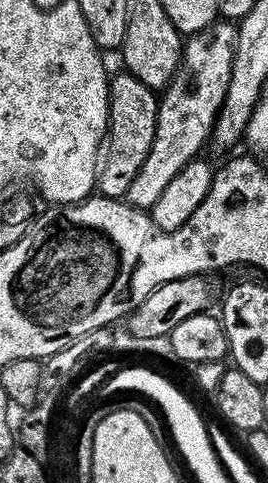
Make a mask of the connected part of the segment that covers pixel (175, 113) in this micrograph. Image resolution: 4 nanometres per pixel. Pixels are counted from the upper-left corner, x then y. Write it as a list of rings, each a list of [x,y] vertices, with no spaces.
[[[217,21],[184,39],[184,52],[178,69],[158,99],[160,108],[158,125],[154,129],[154,145],[150,145],[150,153],[146,153],[146,161],[142,161],[142,169],[138,169],[126,196],[126,202],[132,207],[151,209],[154,201],[158,201],[170,186],[170,181],[182,173],[191,159],[203,152],[200,150],[204,142],[207,144],[211,140],[212,126],[216,124],[230,85],[236,28],[235,22]]]

